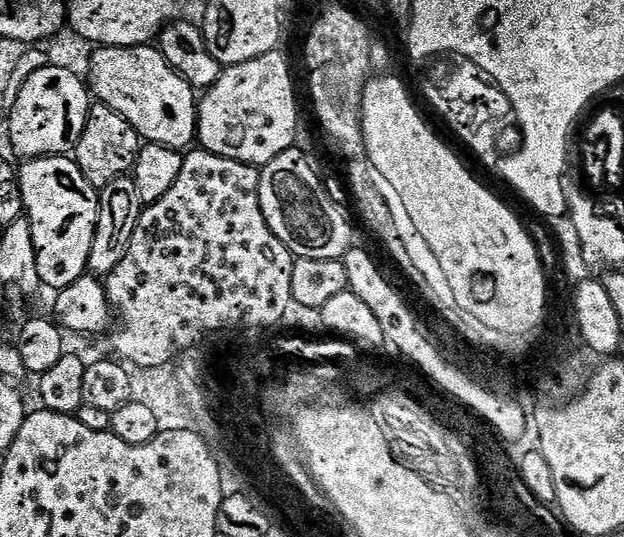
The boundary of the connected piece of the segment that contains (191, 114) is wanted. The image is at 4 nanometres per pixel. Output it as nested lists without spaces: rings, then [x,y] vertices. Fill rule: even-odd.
[[[154,46],[99,47],[92,57],[89,87],[94,98],[121,113],[140,140],[182,152],[197,139],[197,91],[169,66]]]

